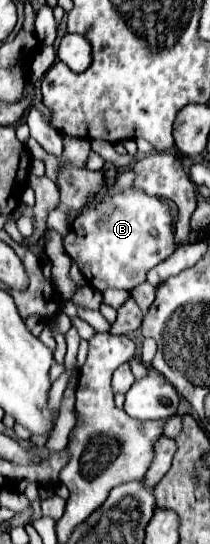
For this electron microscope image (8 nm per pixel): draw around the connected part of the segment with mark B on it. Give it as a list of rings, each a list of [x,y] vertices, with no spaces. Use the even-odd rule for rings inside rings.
[[[135,188],[103,200],[93,210],[85,210],[73,220],[71,228],[73,234],[63,238],[65,252],[79,266],[87,284],[97,292],[105,292],[107,288],[133,290],[145,282],[151,268],[167,260],[175,250],[169,206]]]

